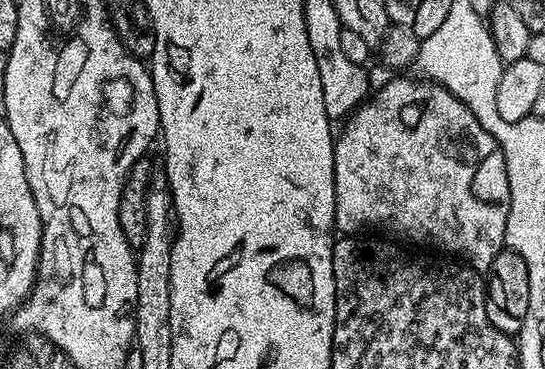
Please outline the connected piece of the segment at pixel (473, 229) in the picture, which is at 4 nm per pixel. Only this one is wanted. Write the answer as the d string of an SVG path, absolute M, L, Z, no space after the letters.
M392 80L389 84L384 84L380 89L373 91L371 95L367 97L365 103L361 104L355 112L351 113L343 121L344 129L339 129L338 135L335 137L336 145L334 146L334 194L336 195L336 227L335 231L340 234L360 234L363 228L381 228L381 233L392 234L388 232L397 232L401 236L399 239L404 240L413 240L416 244L437 244L440 248L445 248L448 252L457 252L459 259L463 263L467 264L468 267L476 269L477 272L484 274L491 269L494 258L498 258L500 252L505 251L506 245L504 242L504 235L506 234L506 218L510 214L510 178L506 174L504 169L504 161L501 159L498 152L498 145L496 139L490 135L489 132L484 129L482 122L478 122L476 115L469 109L461 100L454 98L454 94L450 94L450 90L446 90L440 84L434 84L431 82L423 82L424 84L419 84L416 80Z

